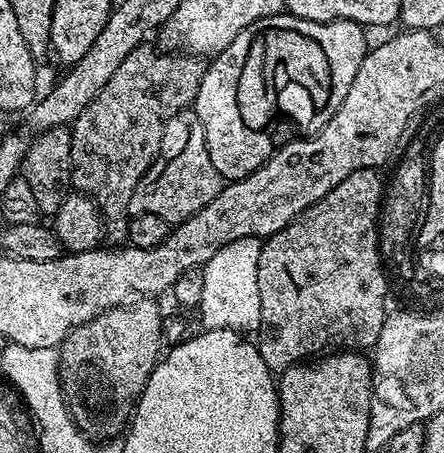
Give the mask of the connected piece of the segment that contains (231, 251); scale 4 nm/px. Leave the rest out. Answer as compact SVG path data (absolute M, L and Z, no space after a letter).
M260 237L237 238L237 242L229 242L229 246L217 250L217 254L213 254L213 258L209 258L209 262L203 265L205 287L201 294L197 315L204 329L225 330L228 328L240 334L258 333L261 322L261 294L257 294L257 262L261 258L262 249L263 240Z

